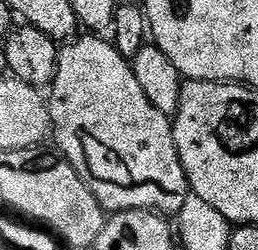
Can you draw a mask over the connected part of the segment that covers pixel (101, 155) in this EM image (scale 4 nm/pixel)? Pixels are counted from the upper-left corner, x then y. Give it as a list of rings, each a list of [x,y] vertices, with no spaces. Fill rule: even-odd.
[[[76,36],[60,49],[55,79],[51,81],[49,87],[49,93],[51,93],[51,98],[49,94],[49,122],[53,127],[53,138],[55,134],[55,142],[59,145],[57,147],[58,153],[66,158],[68,164],[79,173],[80,180],[91,189],[93,196],[97,196],[97,200],[102,204],[104,211],[154,210],[155,213],[164,216],[178,216],[185,200],[189,197],[189,187],[185,176],[185,168],[181,164],[177,152],[175,128],[172,119],[168,115],[157,112],[157,108],[153,108],[149,96],[145,96],[145,88],[141,88],[141,84],[137,84],[137,76],[133,72],[131,62],[123,58],[121,52],[117,52],[114,41],[107,39],[106,42],[103,36],[87,37],[91,38]]]

